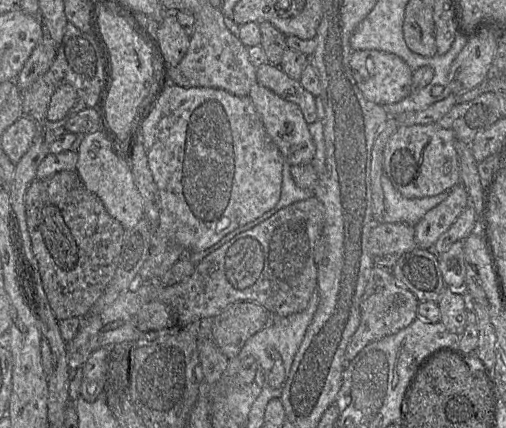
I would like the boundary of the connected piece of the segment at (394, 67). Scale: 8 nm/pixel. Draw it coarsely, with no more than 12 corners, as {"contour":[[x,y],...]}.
{"contour":[[355,50],[353,77],[365,98],[395,104],[414,71],[399,56]]}

